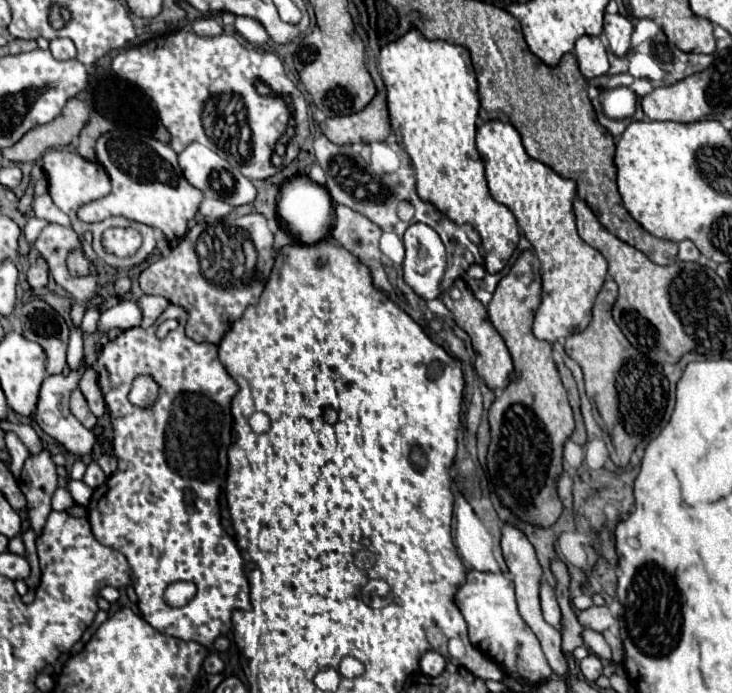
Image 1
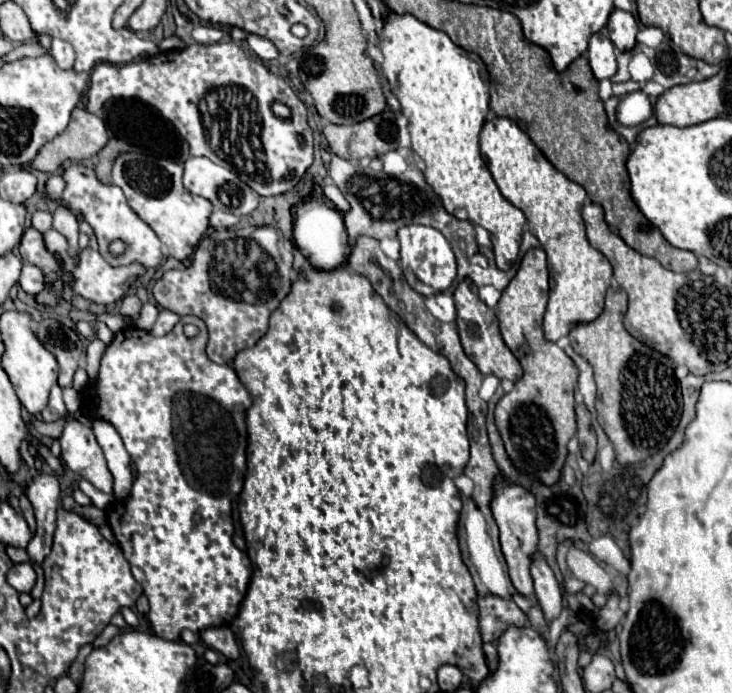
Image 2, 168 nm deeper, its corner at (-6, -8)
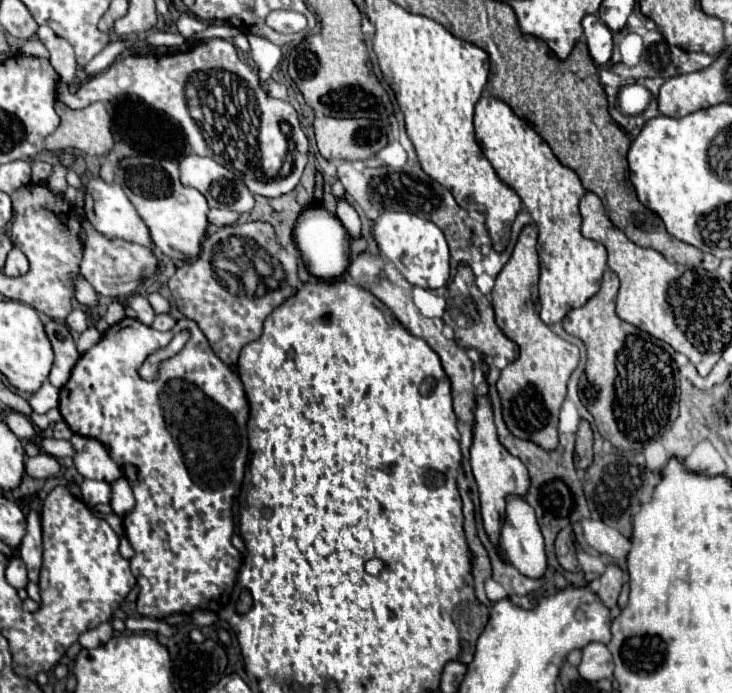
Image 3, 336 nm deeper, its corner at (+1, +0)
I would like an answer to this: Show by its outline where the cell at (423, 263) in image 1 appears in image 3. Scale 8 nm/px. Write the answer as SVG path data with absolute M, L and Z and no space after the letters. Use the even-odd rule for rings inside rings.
M384 211L374 223L372 233L382 255L388 261L392 261L412 285L424 287L424 289L438 289L446 285L450 277L450 267L448 267L450 253L442 231L432 221L416 217L412 213Z

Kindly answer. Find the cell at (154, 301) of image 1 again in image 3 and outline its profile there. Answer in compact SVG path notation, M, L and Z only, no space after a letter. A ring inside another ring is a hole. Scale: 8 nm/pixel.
M162 313L162 315L156 315L154 317L154 323L152 323L152 327L154 329L158 329L158 331L170 331L172 327L174 327L174 317L170 315L170 313Z

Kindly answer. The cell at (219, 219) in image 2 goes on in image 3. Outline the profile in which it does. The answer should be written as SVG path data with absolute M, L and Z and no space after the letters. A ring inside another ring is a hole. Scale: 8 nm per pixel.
M210 209L208 221L222 227L222 225L232 225L236 221L236 217L234 217L234 211L228 211L228 209Z

